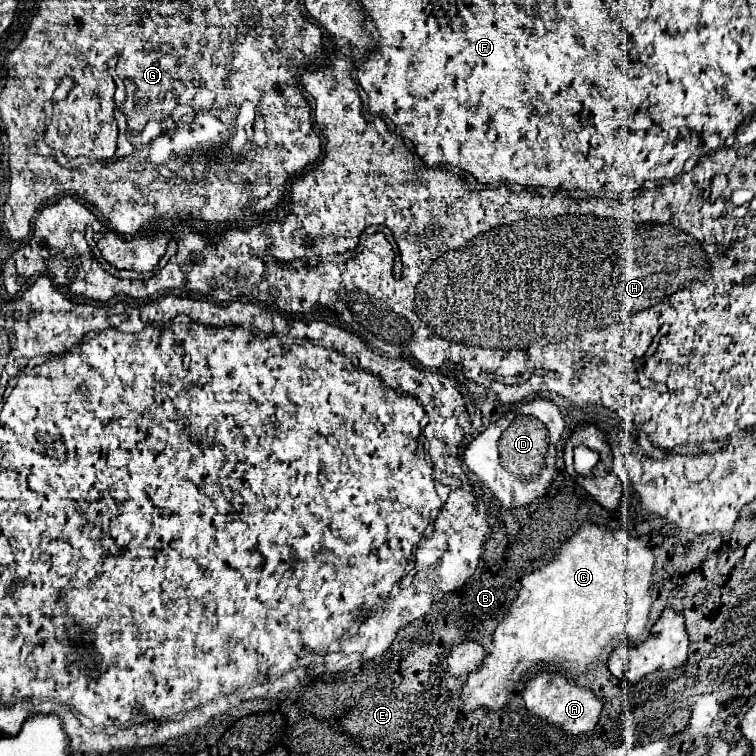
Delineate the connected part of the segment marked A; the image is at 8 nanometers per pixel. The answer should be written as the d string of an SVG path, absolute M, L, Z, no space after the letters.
M541 671L541 673L531 675L531 679L527 681L521 695L525 699L527 709L533 715L547 719L549 723L561 727L563 731L567 731L571 735L581 735L581 733L593 731L593 727L597 725L599 713L601 713L601 701L597 699L597 695L593 691L579 687L573 679L569 679L561 673L553 673L553 671Z

